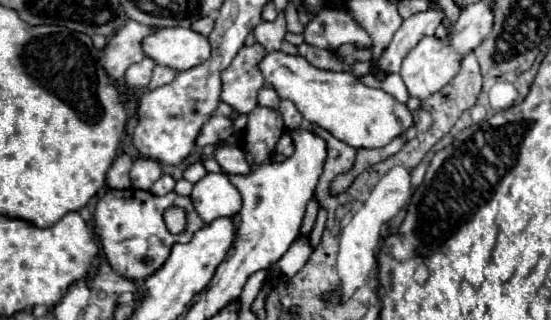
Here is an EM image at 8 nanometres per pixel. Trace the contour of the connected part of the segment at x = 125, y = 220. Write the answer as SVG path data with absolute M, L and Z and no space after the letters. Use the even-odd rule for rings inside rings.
M108 190L96 206L94 212L94 222L96 222L96 232L100 236L104 254L110 262L110 266L124 278L128 280L144 280L150 274L154 274L168 258L170 248L176 242L186 244L192 240L194 232L204 226L202 218L196 214L192 200L188 196L180 196L176 192L170 192L166 196L154 196L144 190ZM170 206L180 206L186 208L188 212L188 228L184 234L170 234L166 224L164 224L164 210ZM156 238L156 240L150 240Z

